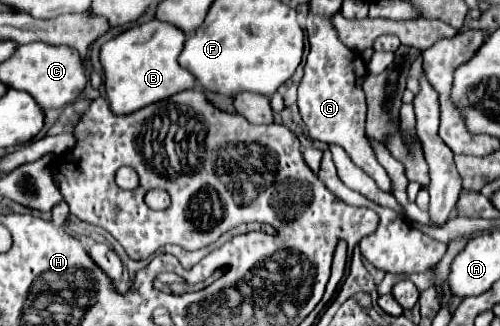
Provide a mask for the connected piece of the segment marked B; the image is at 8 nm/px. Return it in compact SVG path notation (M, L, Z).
M151 19L119 33L115 39L101 45L99 61L105 73L103 85L109 107L115 115L127 115L131 111L137 111L155 101L169 99L171 95L197 85L195 77L177 63L177 57L183 49L183 41L185 35L177 27Z

